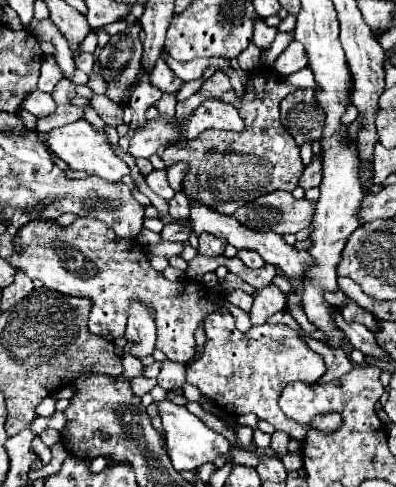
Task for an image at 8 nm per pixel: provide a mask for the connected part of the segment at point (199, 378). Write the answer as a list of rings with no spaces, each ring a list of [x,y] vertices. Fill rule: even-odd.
[[[214,311],[204,319],[206,345],[198,361],[186,365],[186,381],[196,385],[204,397],[212,399],[224,413],[238,417],[254,413],[258,419],[274,425],[276,431],[284,431],[292,439],[304,439],[306,427],[292,421],[278,407],[282,389],[288,383],[304,381],[314,383],[326,373],[326,365],[318,353],[314,353],[294,329],[288,325],[254,325],[248,333],[240,333],[234,325],[230,311]]]

